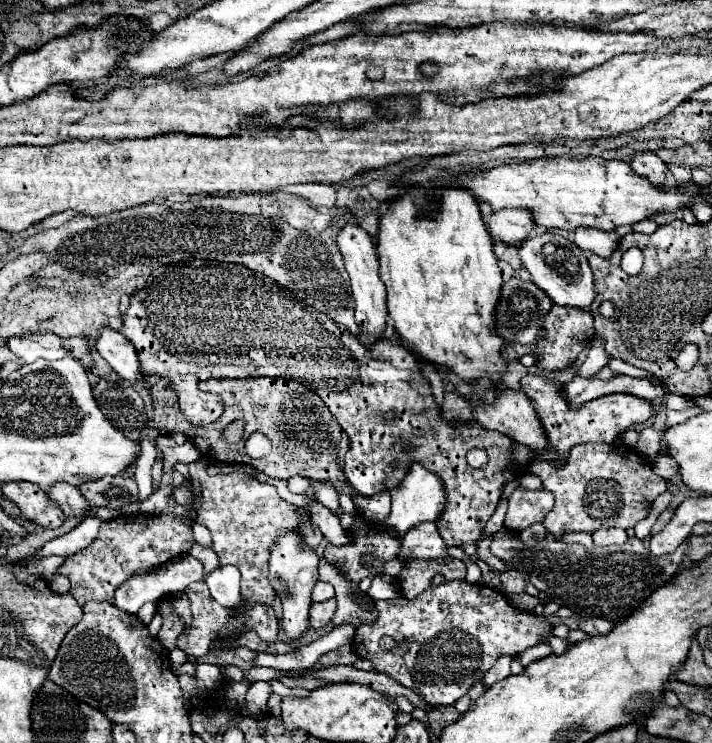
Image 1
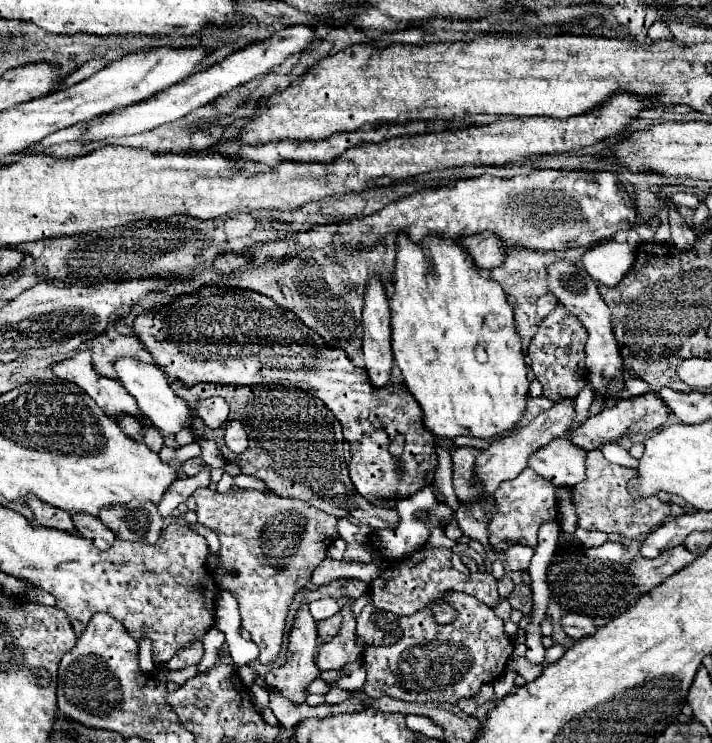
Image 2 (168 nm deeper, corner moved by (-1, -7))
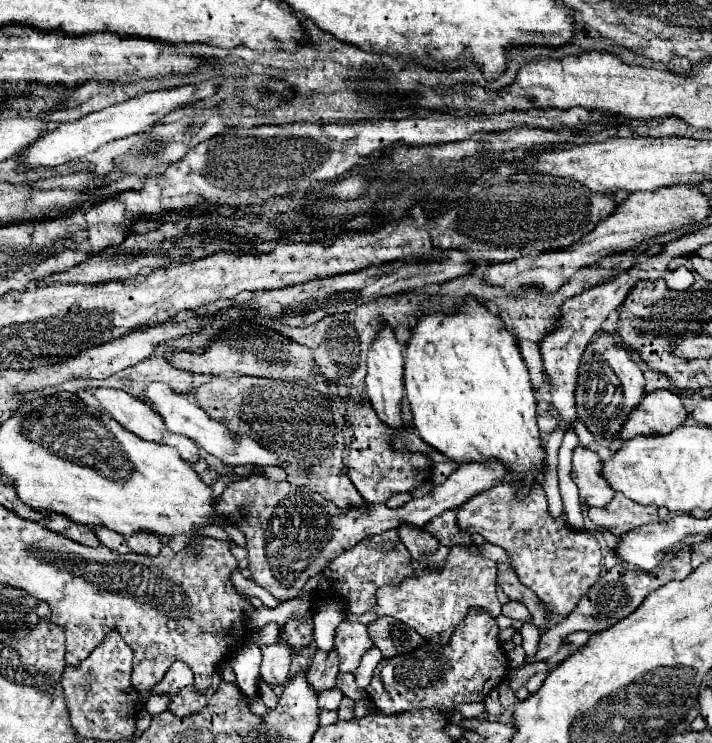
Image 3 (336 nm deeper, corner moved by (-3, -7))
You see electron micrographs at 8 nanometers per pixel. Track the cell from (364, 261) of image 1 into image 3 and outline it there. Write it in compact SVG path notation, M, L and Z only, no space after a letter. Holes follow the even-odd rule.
M388 324L380 326L380 332L376 334L376 340L372 340L372 348L368 350L368 374L366 374L366 394L376 410L378 418L392 426L400 428L404 424L402 420L402 396L404 396L404 358L402 358L402 344L394 336L394 330Z

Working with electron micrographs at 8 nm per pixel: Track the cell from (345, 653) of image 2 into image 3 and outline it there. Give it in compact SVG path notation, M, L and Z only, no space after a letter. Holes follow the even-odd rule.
M316 650L312 664L308 668L308 682L314 686L314 690L320 692L336 686L336 676L338 676L338 652Z

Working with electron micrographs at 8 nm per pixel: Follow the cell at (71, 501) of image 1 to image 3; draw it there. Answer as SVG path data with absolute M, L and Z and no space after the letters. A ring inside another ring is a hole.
M96 528L94 532L96 532L98 540L106 548L110 548L112 552L116 552L116 554L128 554L130 552L130 548L124 544L124 536L120 536L118 532L112 532L110 528Z

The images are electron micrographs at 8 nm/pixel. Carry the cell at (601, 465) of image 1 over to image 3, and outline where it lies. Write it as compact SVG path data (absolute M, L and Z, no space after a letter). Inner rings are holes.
M614 492L614 498L608 508L588 508L588 518L596 526L610 530L614 536L624 536L632 528L660 520L656 506L636 504L620 492Z

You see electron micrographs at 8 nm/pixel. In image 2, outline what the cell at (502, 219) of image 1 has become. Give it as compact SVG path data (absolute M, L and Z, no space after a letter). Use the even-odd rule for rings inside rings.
M490 232L466 236L462 240L462 248L470 254L474 266L480 270L496 268L498 264L502 264L502 256L506 256L506 252L502 252L502 248L498 248L498 240L494 240L494 236L490 236Z

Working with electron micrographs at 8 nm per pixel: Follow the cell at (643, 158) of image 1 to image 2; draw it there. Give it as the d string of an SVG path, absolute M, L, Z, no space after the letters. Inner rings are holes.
M670 208L670 232L672 232L672 244L678 246L680 250L690 252L690 246L694 246L694 230L684 222L684 218Z

